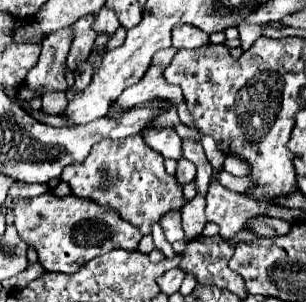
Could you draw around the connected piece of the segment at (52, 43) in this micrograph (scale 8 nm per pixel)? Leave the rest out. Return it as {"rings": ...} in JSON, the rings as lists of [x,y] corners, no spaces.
{"rings":[[[64,27],[46,37],[38,65],[26,77],[26,89],[38,89],[38,97],[54,91],[66,91],[64,65],[70,45],[74,41],[74,27]]]}

